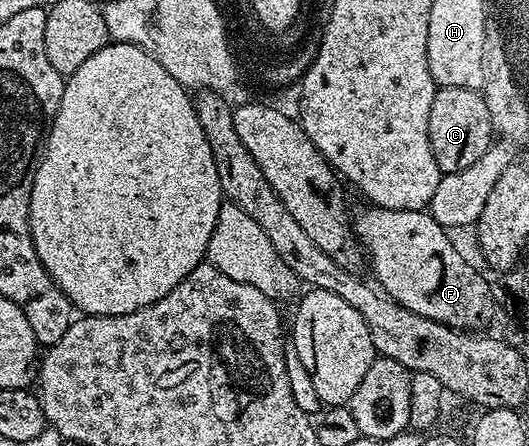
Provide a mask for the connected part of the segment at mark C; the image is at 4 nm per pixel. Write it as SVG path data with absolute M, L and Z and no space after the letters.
M464 87L435 88L432 111L428 111L428 143L432 143L432 155L436 155L436 163L442 168L443 174L463 171L470 167L488 151L495 137L492 115L488 115L488 103L479 90Z

